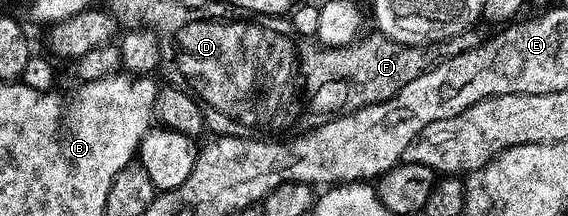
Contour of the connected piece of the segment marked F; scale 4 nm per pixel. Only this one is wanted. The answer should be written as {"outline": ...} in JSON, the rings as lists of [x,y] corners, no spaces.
{"outline":[[[380,33],[356,41],[345,48],[335,49],[335,59],[331,59],[335,67],[335,77],[353,81],[351,96],[359,99],[363,95],[363,103],[367,106],[379,105],[395,97],[405,86],[413,81],[424,70],[422,48],[420,46],[401,45]]]}

